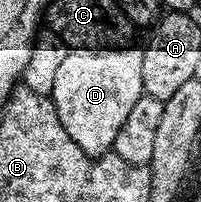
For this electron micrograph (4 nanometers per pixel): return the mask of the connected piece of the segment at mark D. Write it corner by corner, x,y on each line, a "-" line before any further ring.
73,47
66,52
63,63
55,75
55,87
52,91
53,106
63,123
63,131
79,143
79,147
88,157
104,157
112,150
115,135
119,135
123,122
131,112
131,107
139,103
145,88
143,87
143,55
141,49
130,47
102,47
96,51

